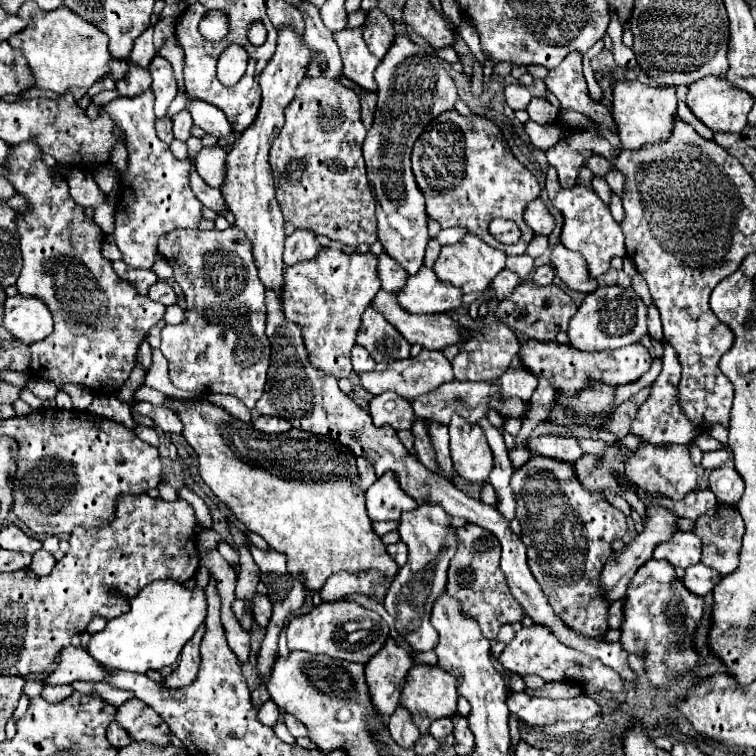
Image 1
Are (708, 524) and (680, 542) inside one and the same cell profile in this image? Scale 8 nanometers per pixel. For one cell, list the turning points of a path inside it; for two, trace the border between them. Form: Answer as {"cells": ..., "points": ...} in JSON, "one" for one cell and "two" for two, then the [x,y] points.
{"cells":"two","points":[[692,531],[702,541],[701,561]]}

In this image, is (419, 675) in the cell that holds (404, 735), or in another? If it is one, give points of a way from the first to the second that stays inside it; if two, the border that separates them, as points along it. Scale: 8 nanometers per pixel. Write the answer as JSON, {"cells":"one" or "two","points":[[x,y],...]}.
{"cells":"two","points":[[399,705],[402,708],[404,708],[404,710],[407,710],[410,713],[412,722],[416,725],[416,728],[420,731],[421,735]]}

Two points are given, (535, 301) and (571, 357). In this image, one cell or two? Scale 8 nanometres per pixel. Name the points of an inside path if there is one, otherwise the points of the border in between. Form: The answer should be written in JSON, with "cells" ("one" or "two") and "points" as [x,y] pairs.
{"cells":"two","points":[[531,339],[540,342],[556,341]]}

